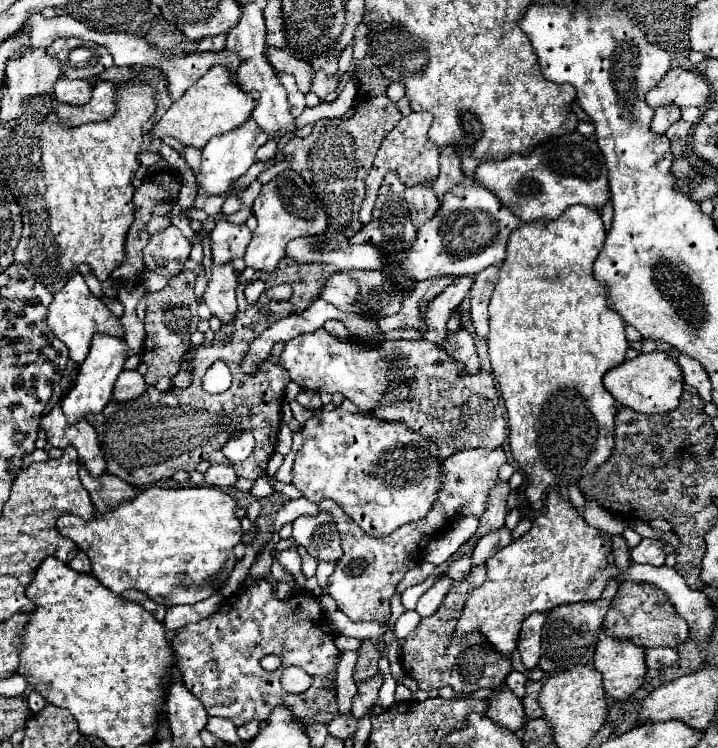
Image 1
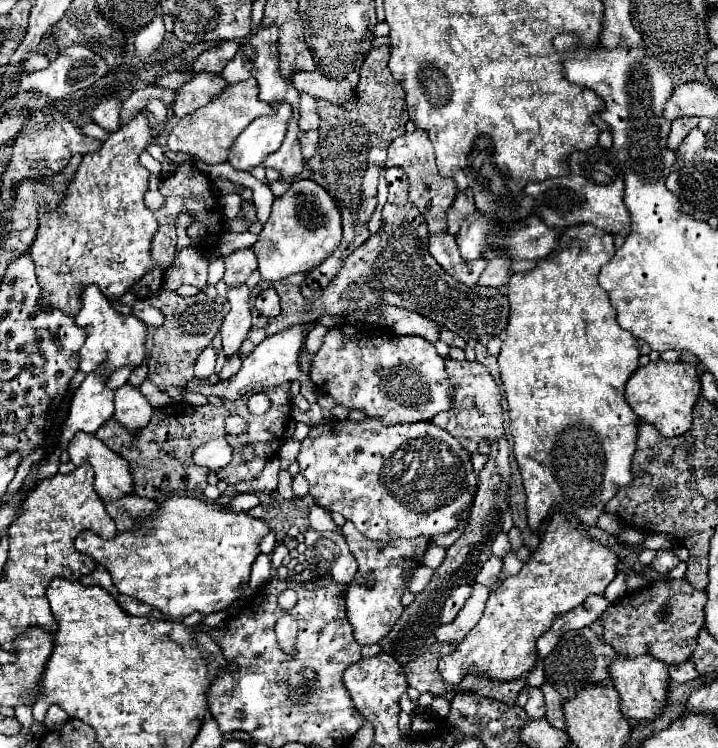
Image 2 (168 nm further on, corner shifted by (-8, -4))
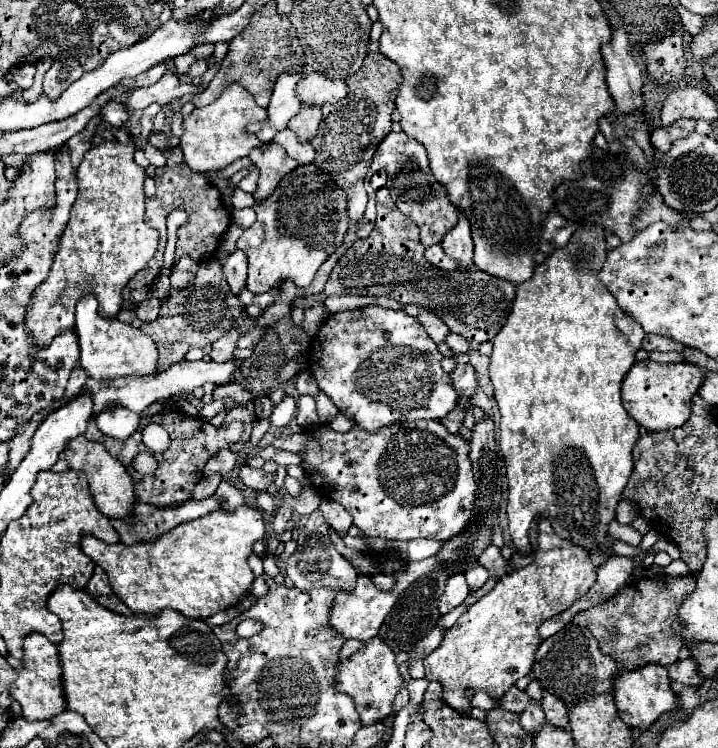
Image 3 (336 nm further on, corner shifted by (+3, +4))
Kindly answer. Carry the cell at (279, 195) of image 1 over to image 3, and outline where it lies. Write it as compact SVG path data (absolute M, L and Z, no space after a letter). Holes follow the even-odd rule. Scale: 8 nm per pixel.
M300 164L288 172L274 194L264 202L256 202L252 208L258 218L244 230L236 246L248 258L246 288L254 294L266 292L284 280L308 288L320 264L342 244L348 228L344 192L314 164Z

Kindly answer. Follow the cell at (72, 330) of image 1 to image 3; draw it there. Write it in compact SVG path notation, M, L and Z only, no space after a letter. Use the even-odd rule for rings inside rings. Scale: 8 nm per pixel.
M92 294L84 296L76 308L76 334L80 344L80 366L90 378L108 380L130 374L154 374L158 350L152 338L142 334L132 324L124 324L118 318L102 318L98 314L98 300Z

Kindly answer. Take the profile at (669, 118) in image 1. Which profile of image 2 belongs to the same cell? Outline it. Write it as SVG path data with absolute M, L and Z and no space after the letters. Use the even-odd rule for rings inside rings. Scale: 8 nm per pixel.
M677 118L671 124L671 134L669 134L667 148L669 150L677 150L679 144L683 142L683 138L689 134L689 130L697 128L697 124L699 124L699 118Z

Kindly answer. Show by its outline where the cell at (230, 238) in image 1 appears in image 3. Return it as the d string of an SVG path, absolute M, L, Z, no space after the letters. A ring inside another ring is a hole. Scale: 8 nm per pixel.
M234 250L224 262L224 276L234 294L238 294L246 286L246 254L242 250Z

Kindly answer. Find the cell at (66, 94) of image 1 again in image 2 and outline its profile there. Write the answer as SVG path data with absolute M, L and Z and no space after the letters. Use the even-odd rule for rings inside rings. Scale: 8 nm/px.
M105 96L105 98L95 98L91 100L93 104L93 120L103 126L107 132L115 132L121 128L121 100L115 96Z

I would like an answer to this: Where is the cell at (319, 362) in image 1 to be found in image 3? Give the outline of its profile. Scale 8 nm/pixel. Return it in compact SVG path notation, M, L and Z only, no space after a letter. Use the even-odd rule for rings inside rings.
M370 304L364 308L357 308L354 310L348 310L348 312L336 312L336 314L330 314L326 318L326 322L332 322L332 330L320 330L318 334L313 338L309 352L308 352L308 370L312 372L312 376L316 378L318 382L318 388L328 396L332 398L332 402L338 406L338 410L350 418L356 420L358 426L362 426L364 430L368 432L376 432L378 428L382 426L388 426L388 424L396 424L396 422L406 422L406 420L420 420L420 418L426 418L426 420L442 420L454 406L456 406L456 390L452 386L452 380L446 372L442 372L442 366L440 366L440 360L442 360L442 354L438 352L436 344L430 340L430 336L424 332L424 326L408 316L406 312L402 310L392 310Z

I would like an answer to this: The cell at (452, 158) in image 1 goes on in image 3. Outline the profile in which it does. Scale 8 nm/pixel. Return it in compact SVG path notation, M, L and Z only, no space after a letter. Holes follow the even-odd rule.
M460 210L456 226L452 230L448 230L448 234L444 234L440 244L442 244L444 252L460 264L460 268L472 266L474 246L472 246L472 238L470 238L470 222L468 222L464 210Z

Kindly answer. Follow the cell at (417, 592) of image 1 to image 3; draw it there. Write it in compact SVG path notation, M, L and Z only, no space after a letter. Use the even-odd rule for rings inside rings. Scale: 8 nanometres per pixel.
M490 544L490 546L484 550L484 554L478 558L478 562L480 562L484 568L488 568L494 576L498 576L498 578L504 576L504 564L506 564L506 560L502 558L498 546Z

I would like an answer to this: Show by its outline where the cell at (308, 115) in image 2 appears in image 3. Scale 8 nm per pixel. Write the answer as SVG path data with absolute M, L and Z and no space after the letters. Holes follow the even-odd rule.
M302 106L300 114L296 114L288 122L288 128L292 128L300 140L310 140L312 136L316 136L320 120L322 120L322 112L318 106Z

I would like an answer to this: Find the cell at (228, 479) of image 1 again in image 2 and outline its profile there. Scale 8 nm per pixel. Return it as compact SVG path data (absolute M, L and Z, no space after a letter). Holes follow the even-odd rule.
M271 458L271 462L267 462L267 470L263 470L259 474L259 478L239 482L239 484L235 484L235 488L237 488L237 492L265 492L265 490L275 492L277 474L279 474L279 458Z

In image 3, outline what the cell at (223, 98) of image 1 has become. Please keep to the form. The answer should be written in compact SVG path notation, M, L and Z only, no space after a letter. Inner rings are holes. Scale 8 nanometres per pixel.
M240 84L228 86L216 102L204 106L204 108L194 108L192 114L186 114L182 118L184 134L180 136L180 148L184 152L186 164L198 172L222 170L230 162L248 156L252 148L262 148L264 144L256 136L246 134L244 128L248 122L264 120L264 118L266 118L264 108L260 108L254 102L254 98L252 98L252 94L248 94L248 90L244 90Z

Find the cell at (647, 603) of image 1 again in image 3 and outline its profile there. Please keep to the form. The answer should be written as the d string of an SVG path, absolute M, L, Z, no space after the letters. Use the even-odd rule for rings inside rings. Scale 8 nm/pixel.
M660 574L654 578L640 578L630 582L616 596L608 598L600 606L592 606L574 616L574 622L588 628L600 644L600 650L612 656L618 664L632 670L648 662L668 666L678 660L678 652L684 646L684 638L674 634L674 622L678 610L688 594L696 586L694 576L668 576Z

